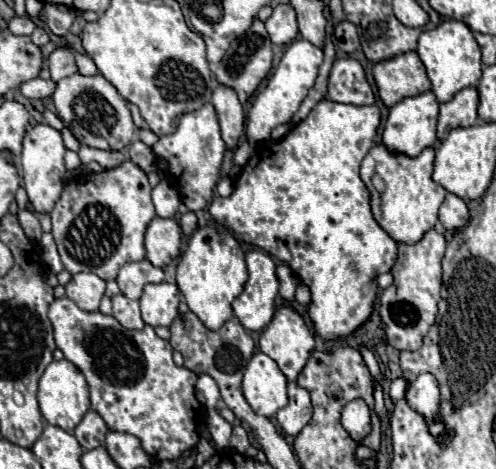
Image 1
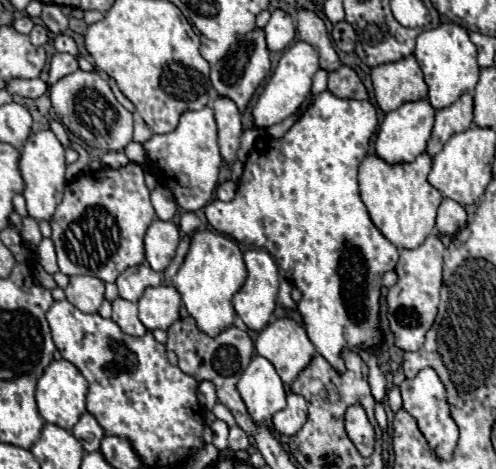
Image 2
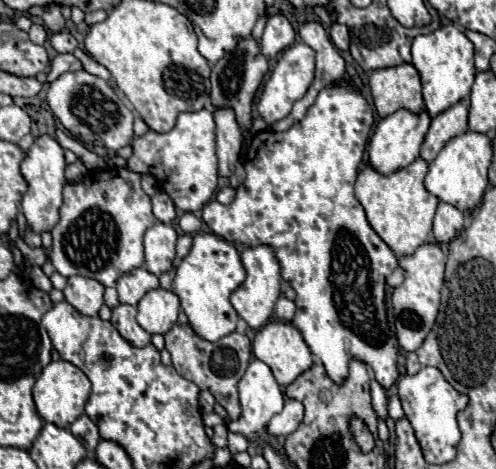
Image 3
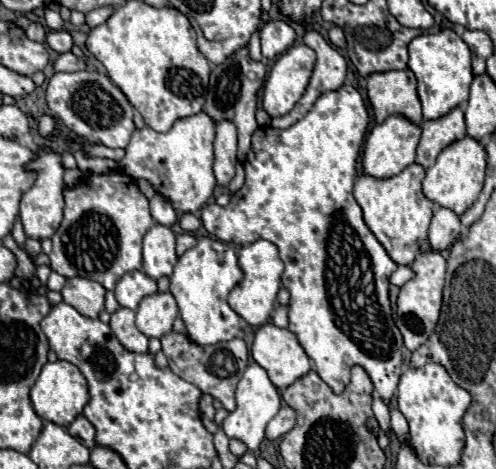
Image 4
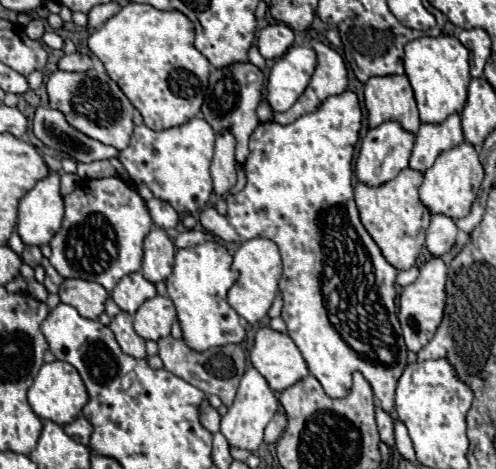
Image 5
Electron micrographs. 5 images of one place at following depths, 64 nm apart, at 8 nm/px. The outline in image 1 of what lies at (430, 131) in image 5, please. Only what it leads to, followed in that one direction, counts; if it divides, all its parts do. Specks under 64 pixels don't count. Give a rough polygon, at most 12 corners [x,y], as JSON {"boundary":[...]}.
{"boundary":[[464,88],[440,104],[434,148],[452,128],[474,126],[478,92]]}

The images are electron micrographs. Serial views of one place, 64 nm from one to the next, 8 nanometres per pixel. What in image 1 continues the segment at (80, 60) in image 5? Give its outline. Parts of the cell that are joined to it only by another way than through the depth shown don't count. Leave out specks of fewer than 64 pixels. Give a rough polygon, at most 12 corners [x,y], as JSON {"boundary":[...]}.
{"boundary":[[58,48],[50,54],[54,82],[78,70],[72,52]]}

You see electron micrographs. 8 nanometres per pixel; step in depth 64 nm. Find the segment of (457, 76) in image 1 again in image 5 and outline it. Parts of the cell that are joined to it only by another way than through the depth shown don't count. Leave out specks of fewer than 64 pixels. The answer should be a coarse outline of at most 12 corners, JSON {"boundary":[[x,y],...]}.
{"boundary":[[454,36],[408,42],[420,122],[460,114],[470,52]]}

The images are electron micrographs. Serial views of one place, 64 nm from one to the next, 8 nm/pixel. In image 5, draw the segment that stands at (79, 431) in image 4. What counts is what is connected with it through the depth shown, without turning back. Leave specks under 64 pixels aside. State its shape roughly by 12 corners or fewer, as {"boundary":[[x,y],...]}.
{"boundary":[[84,416],[64,426],[72,440],[88,446],[92,426]]}

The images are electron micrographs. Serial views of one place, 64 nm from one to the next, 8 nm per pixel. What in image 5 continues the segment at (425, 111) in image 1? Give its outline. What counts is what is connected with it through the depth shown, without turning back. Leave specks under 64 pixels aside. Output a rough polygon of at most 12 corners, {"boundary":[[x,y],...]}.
{"boundary":[[396,122],[368,130],[356,178],[380,186],[408,166],[414,134]]}

